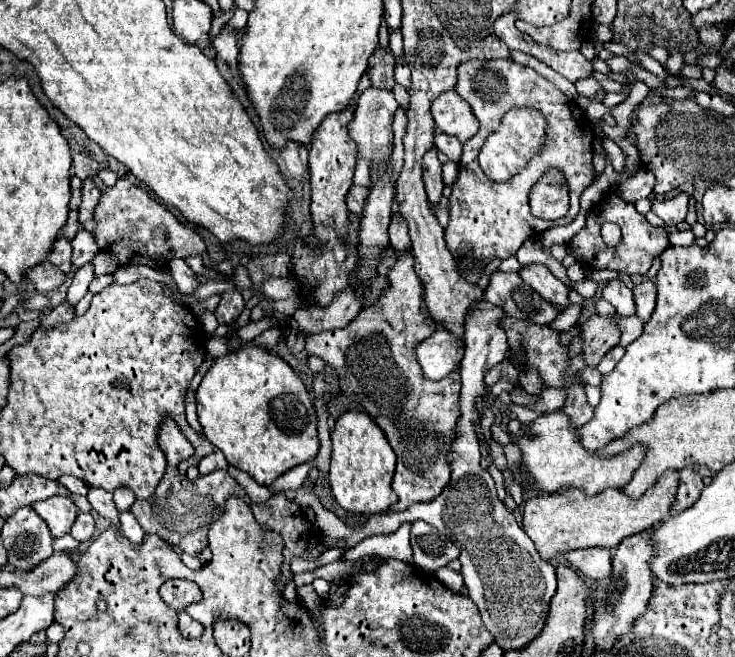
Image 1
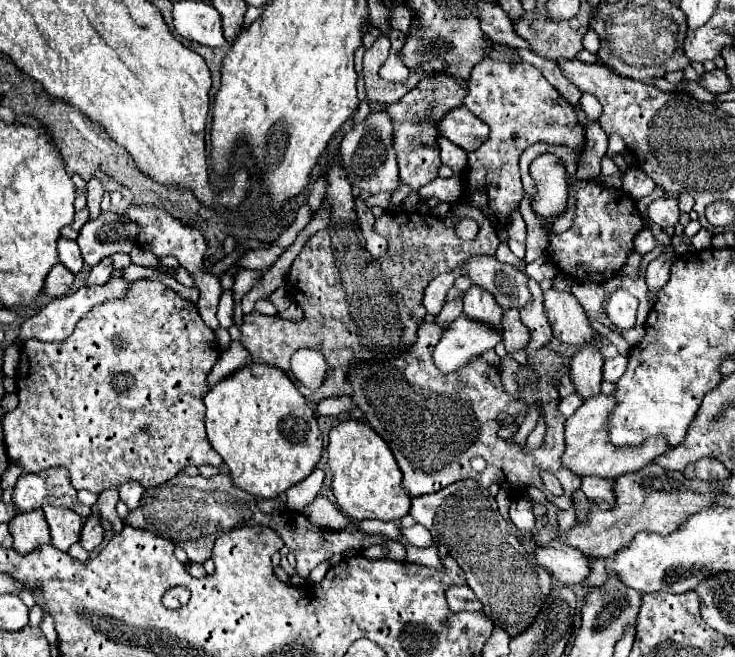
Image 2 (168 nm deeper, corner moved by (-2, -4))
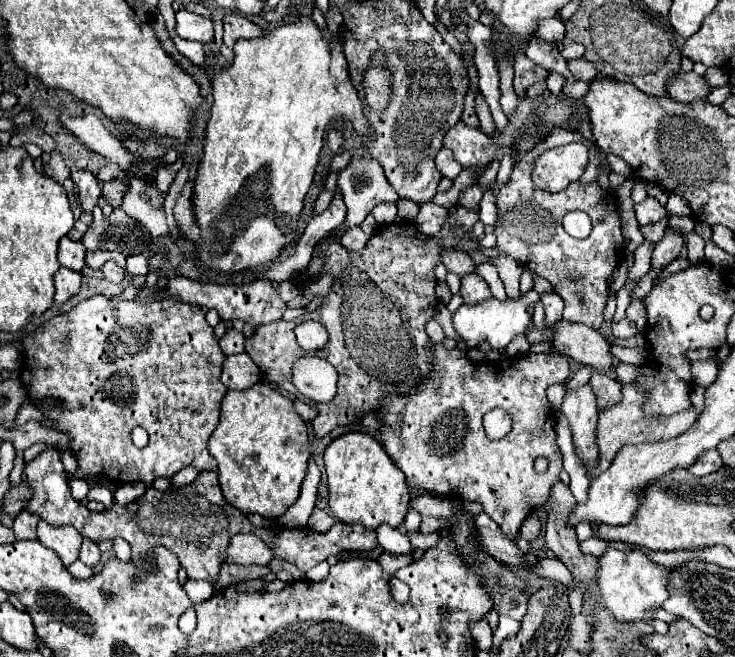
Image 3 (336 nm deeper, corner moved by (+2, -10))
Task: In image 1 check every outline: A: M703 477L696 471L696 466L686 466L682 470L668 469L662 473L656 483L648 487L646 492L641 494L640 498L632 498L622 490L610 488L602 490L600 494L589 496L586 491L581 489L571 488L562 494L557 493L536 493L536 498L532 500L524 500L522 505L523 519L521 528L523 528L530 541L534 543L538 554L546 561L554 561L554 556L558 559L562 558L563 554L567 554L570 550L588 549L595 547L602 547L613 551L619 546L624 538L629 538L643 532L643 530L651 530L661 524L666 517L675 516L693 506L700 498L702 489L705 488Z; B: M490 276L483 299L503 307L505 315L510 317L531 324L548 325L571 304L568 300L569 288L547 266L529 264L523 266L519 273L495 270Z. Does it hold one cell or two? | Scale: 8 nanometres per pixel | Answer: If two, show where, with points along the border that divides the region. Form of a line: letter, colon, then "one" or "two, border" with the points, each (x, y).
A: two, border (679, 470), (679, 484), (675, 499), (669, 509), (669, 515)
B: two, border (519, 273), (529, 285), (559, 311)

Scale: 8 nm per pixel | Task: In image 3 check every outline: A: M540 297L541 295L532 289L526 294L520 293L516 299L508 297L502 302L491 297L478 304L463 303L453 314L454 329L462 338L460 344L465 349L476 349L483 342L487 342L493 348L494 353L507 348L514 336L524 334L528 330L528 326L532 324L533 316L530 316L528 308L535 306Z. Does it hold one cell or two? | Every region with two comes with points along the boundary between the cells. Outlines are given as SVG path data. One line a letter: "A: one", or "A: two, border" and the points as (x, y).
A: one

